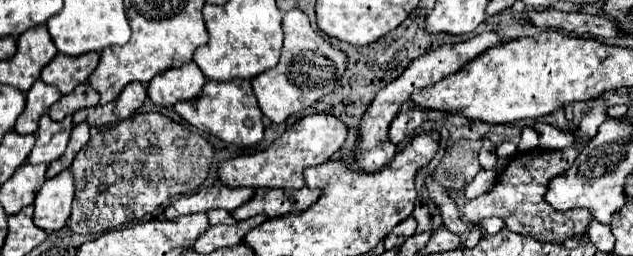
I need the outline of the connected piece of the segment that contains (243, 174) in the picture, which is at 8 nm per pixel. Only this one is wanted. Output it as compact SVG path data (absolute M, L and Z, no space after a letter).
M316 113L302 117L288 131L284 131L268 149L254 155L242 155L228 161L222 161L218 167L218 179L226 187L284 187L284 189L302 189L302 171L306 167L316 167L326 163L346 141L348 129L344 123L338 123L336 117L326 113Z

